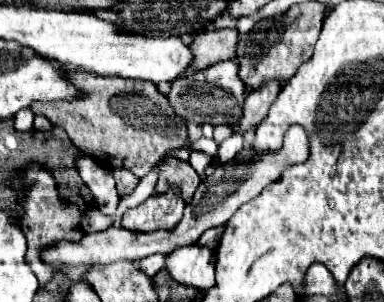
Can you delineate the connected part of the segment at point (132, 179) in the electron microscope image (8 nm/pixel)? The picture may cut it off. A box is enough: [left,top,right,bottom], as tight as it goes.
[113,168,140,196]

